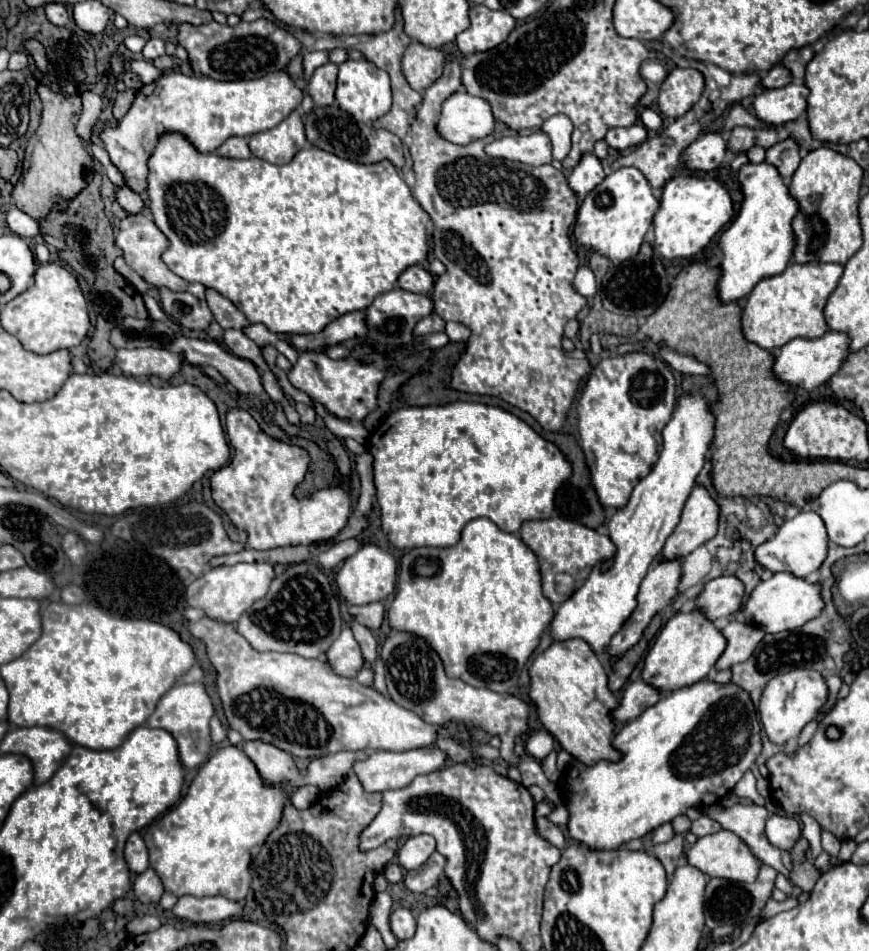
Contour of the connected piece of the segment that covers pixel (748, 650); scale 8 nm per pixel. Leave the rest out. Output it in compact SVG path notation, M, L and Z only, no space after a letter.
M731 621L721 635L727 639L727 647L723 651L723 655L717 661L717 671L721 669L729 669L735 663L747 661L753 653L753 649L761 643L763 639L763 629L751 623L739 623L739 621Z

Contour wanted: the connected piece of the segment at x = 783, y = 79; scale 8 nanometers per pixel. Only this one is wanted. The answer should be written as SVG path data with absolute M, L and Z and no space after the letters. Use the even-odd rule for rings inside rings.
M775 65L765 77L763 77L763 87L765 89L777 89L777 87L785 87L791 83L791 73L783 67L783 65Z

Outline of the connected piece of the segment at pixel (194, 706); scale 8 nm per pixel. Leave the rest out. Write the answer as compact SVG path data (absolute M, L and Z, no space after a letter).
M201 683L191 685L173 685L157 703L153 715L147 719L147 727L165 729L177 741L179 761L185 769L199 767L207 761L211 751L211 737L209 737L209 719L213 717L213 705L205 687Z

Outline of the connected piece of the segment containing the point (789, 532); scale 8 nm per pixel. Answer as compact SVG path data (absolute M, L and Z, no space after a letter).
M801 511L793 519L785 521L771 539L767 539L763 545L755 549L755 561L771 573L787 571L795 577L805 579L809 573L817 571L823 559L827 557L827 541L829 539L821 517L815 511Z

